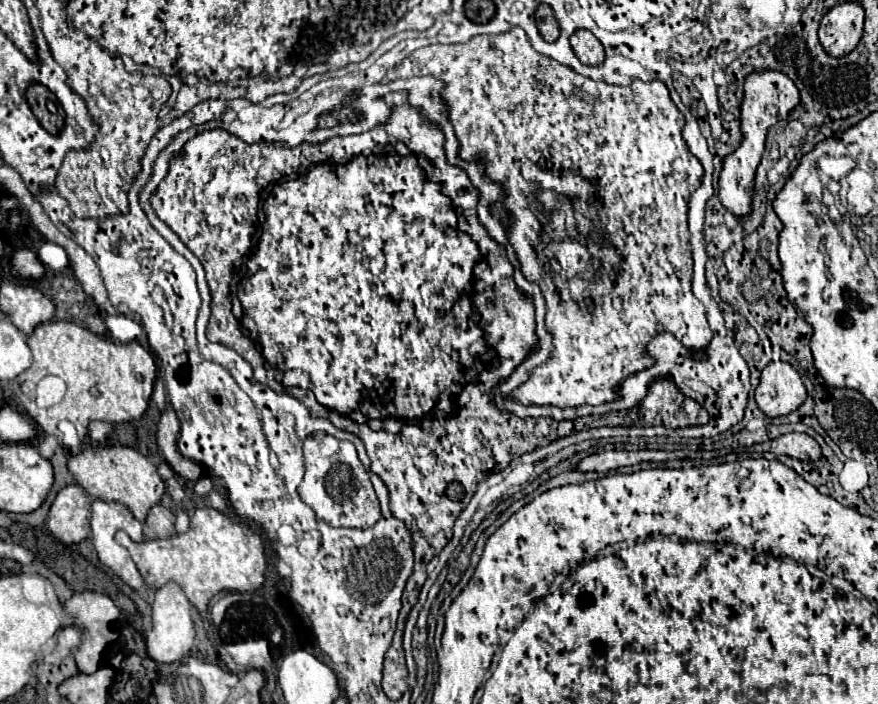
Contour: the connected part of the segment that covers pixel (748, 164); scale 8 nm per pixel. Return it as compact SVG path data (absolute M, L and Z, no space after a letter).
M765 70L765 72L753 72L745 80L745 98L741 104L741 128L743 128L743 142L741 146L729 154L723 162L723 170L719 176L719 198L723 206L733 216L747 216L753 210L753 190L755 190L755 174L757 166L761 164L763 150L765 150L765 138L773 124L779 120L785 120L793 108L797 108L801 102L797 86L781 72Z

